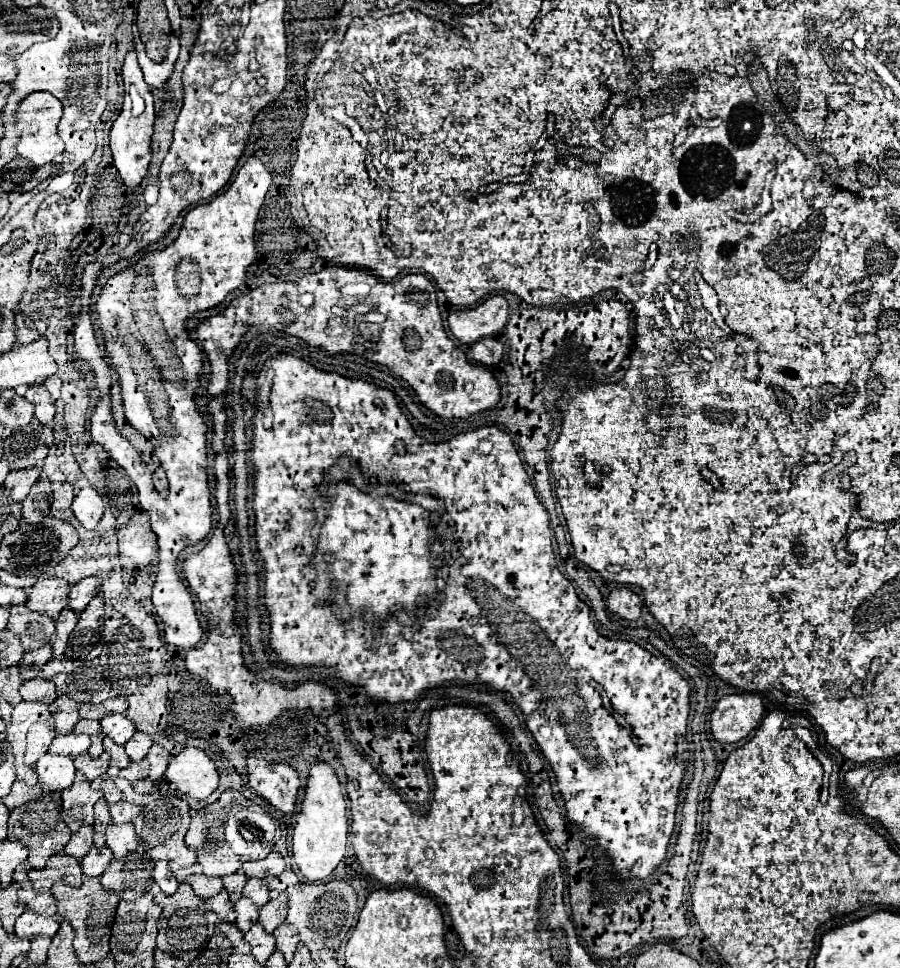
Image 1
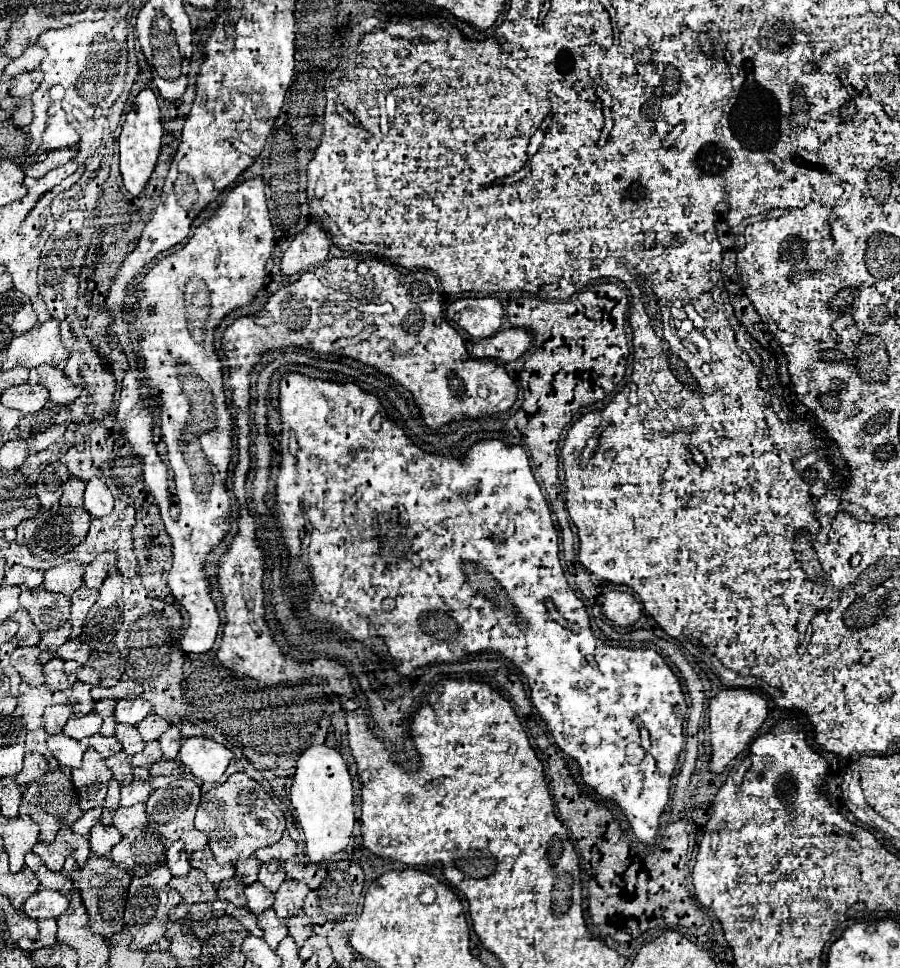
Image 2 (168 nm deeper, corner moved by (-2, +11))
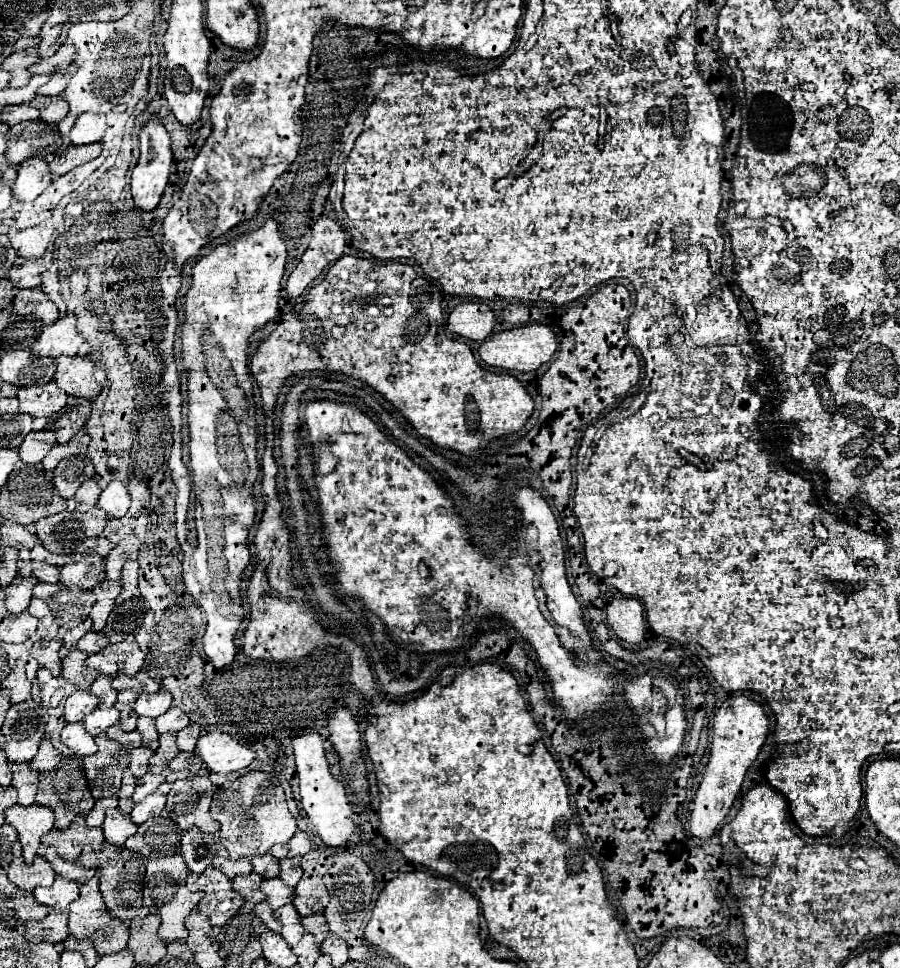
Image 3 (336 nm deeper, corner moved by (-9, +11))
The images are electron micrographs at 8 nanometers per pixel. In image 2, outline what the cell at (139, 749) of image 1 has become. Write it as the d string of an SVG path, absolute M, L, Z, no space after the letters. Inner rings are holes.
M150 714L146 716L140 724L138 724L138 730L140 730L140 736L144 738L144 742L148 740L158 740L166 730L170 728L170 722L160 718L158 714Z

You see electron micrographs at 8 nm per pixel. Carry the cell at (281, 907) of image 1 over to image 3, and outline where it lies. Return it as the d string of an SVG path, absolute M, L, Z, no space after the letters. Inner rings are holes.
M313 876L301 878L299 884L295 886L293 906L299 912L299 916L323 912L327 902L329 902L329 896L327 896L327 888L321 882L321 878L313 878Z

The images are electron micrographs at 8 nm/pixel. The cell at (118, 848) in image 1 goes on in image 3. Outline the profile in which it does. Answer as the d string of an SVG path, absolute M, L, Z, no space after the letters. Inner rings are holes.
M161 790L149 794L149 798L145 798L143 802L135 804L131 810L131 822L135 822L137 826L147 822L153 816L159 816L165 808L165 794Z

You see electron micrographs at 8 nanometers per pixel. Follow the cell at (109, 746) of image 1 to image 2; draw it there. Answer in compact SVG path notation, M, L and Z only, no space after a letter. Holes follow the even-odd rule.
M118 724L116 726L116 738L122 742L124 746L124 752L134 756L138 752L144 750L144 740L142 736L138 734L138 728L136 726L128 726L128 724Z

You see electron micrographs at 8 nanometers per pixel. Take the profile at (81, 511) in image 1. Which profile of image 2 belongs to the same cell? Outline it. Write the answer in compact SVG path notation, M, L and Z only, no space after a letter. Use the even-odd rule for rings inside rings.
M92 478L88 482L86 492L84 492L84 508L92 516L96 516L96 518L112 514L112 510L114 510L114 496L112 496L108 486L100 478Z

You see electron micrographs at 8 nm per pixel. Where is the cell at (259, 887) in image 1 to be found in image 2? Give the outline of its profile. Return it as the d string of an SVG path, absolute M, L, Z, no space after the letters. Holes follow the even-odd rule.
M276 860L262 864L260 874L258 874L258 880L264 882L264 886L268 886L268 890L272 890L272 892L278 890L278 886L284 882L284 878L286 878L284 864L276 862Z

